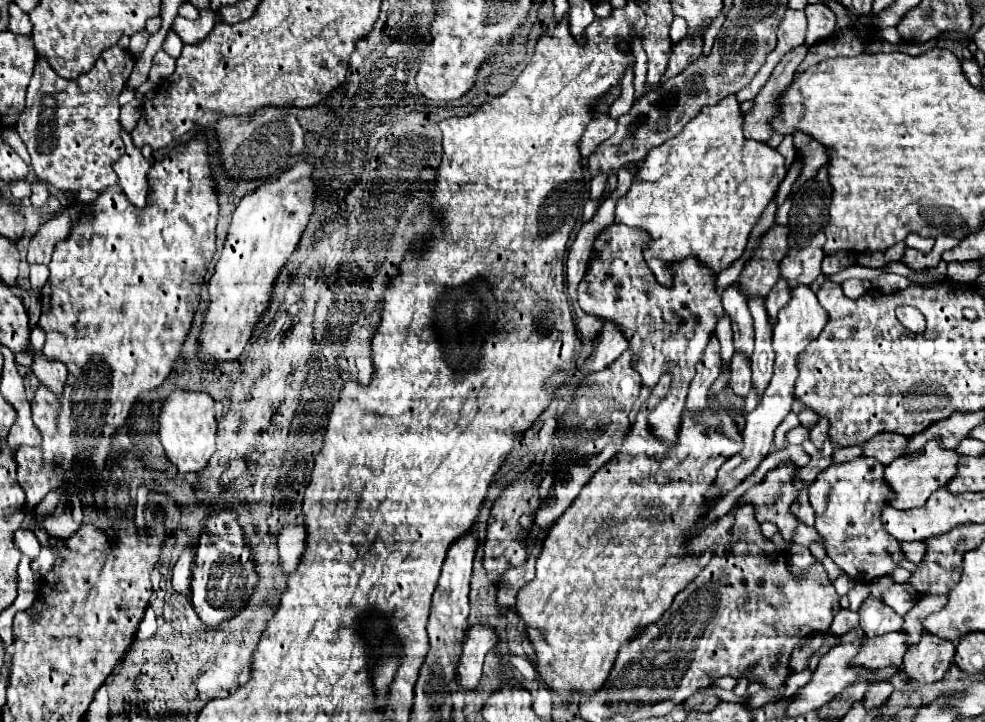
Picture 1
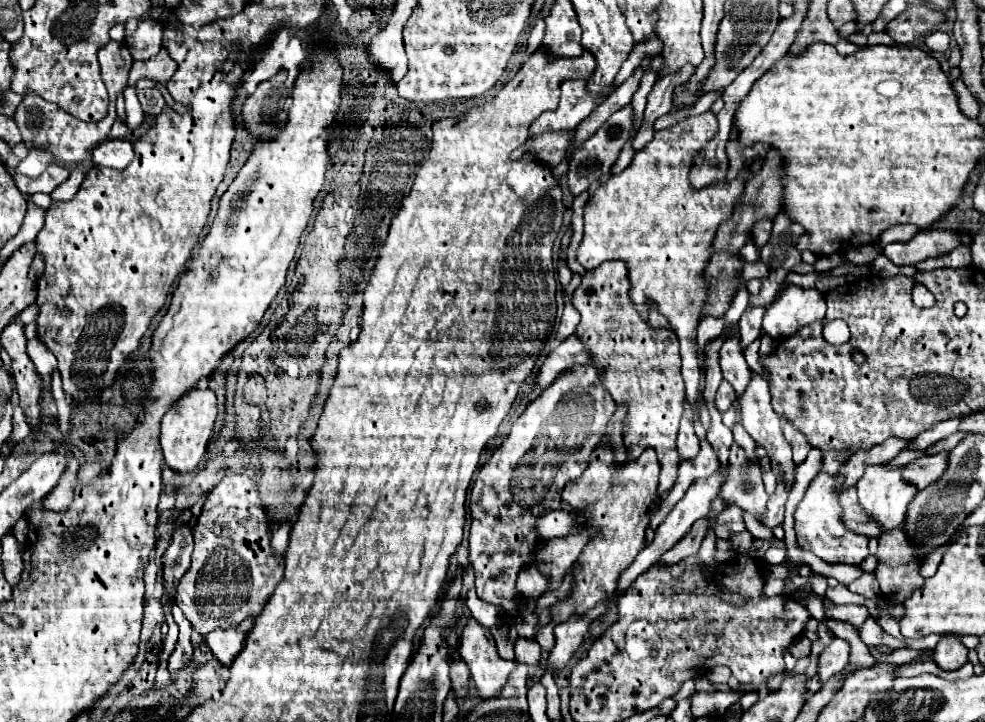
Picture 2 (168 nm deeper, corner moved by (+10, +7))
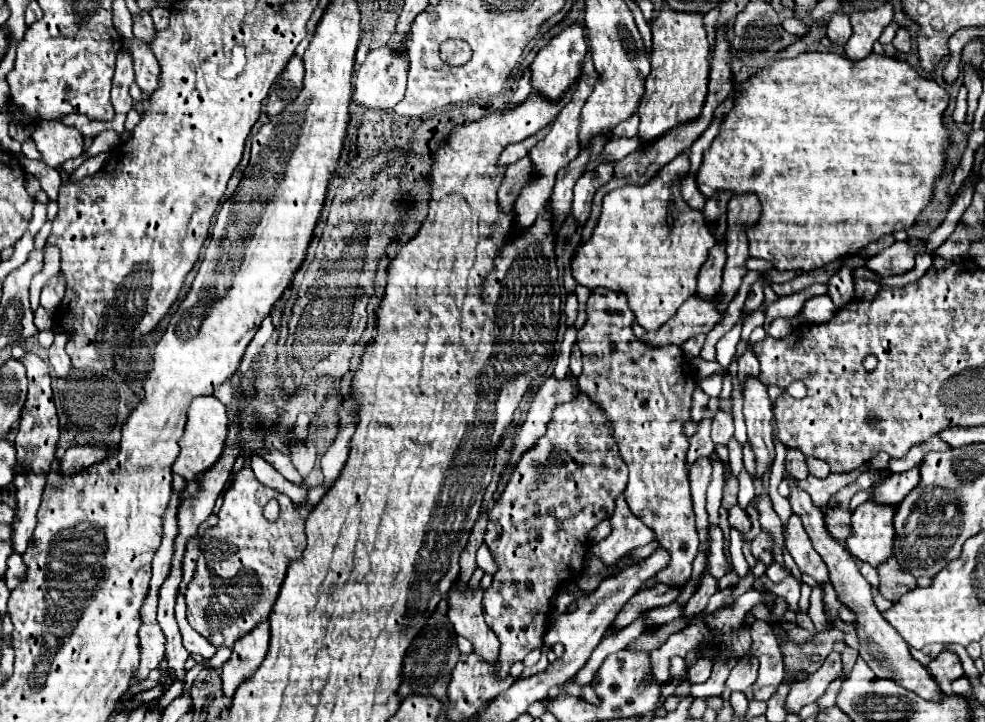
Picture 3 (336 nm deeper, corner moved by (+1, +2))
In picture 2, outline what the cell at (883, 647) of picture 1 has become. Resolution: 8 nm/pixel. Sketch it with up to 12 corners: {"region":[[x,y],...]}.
{"region":[[834,638],[818,662],[820,682],[828,682],[848,664],[850,646]]}

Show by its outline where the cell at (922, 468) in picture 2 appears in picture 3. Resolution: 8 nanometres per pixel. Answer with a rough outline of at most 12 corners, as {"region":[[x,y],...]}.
{"region":[[919,467],[891,475],[873,501],[897,505],[921,481]]}

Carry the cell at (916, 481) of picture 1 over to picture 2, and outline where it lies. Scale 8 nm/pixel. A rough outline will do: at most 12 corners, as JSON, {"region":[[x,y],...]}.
{"region":[[866,468],[860,508],[882,532],[902,526],[916,488],[902,468]]}

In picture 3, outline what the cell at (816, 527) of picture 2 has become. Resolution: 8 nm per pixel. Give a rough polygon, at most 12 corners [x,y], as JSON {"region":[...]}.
{"region":[[801,517],[785,529],[787,549],[801,573],[829,581],[825,561],[813,549]]}

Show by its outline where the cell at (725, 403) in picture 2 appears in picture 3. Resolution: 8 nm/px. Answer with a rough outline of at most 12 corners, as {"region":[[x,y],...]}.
{"region":[[719,409],[713,419],[711,439],[727,445],[733,437],[731,413]]}

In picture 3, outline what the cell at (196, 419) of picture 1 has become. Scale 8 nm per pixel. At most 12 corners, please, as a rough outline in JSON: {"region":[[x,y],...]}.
{"region":[[197,397],[173,473],[205,473],[223,451],[227,407]]}

